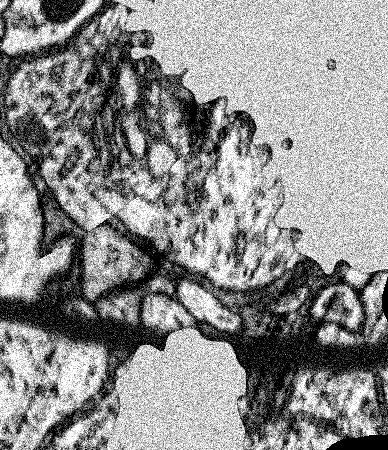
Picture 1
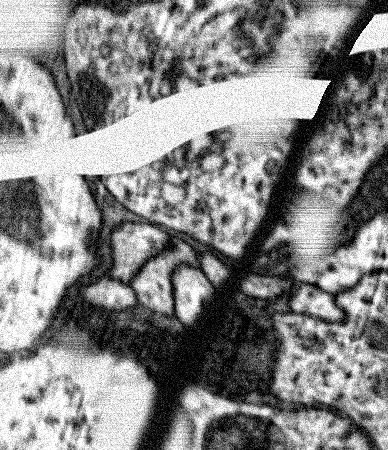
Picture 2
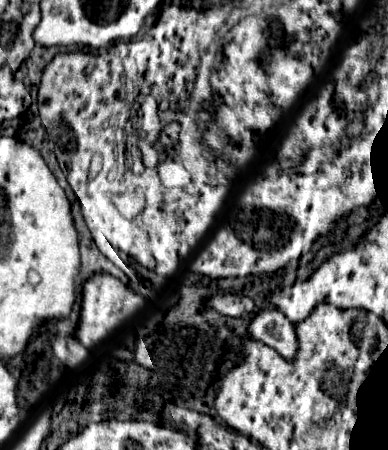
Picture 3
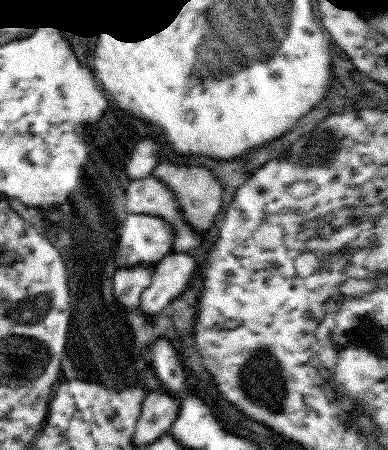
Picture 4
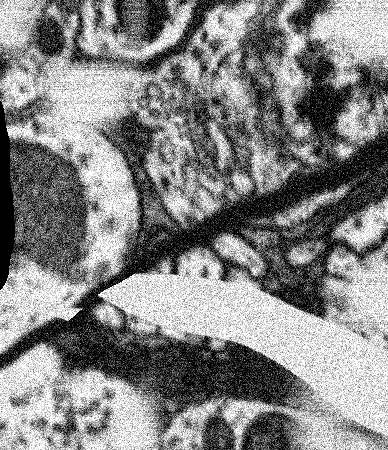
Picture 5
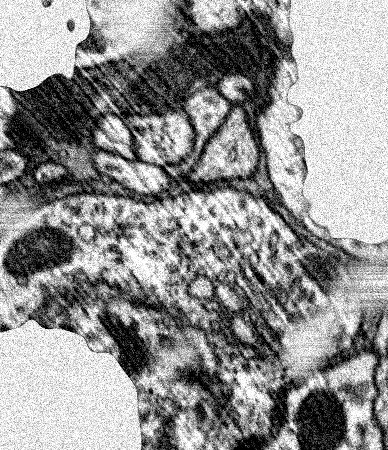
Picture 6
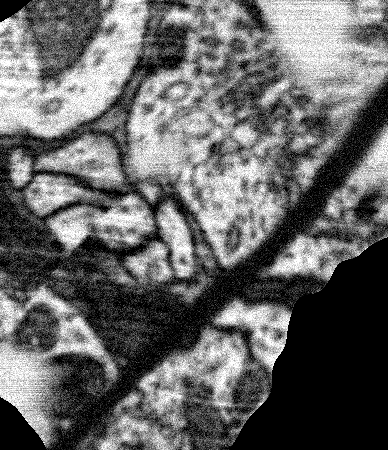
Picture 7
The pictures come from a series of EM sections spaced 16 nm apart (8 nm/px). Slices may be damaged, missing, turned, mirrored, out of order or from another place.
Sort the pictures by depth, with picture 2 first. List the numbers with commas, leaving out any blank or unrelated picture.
2, 5, 4, 7, 3, 1, 6

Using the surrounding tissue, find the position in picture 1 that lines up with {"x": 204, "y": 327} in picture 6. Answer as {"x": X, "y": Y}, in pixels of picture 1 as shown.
{"x": 166, "y": 96}

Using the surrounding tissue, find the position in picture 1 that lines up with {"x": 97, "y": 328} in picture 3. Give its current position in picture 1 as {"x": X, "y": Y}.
{"x": 95, "y": 279}

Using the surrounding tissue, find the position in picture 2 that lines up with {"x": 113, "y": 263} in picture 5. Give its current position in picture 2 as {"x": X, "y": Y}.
{"x": 79, "y": 246}

